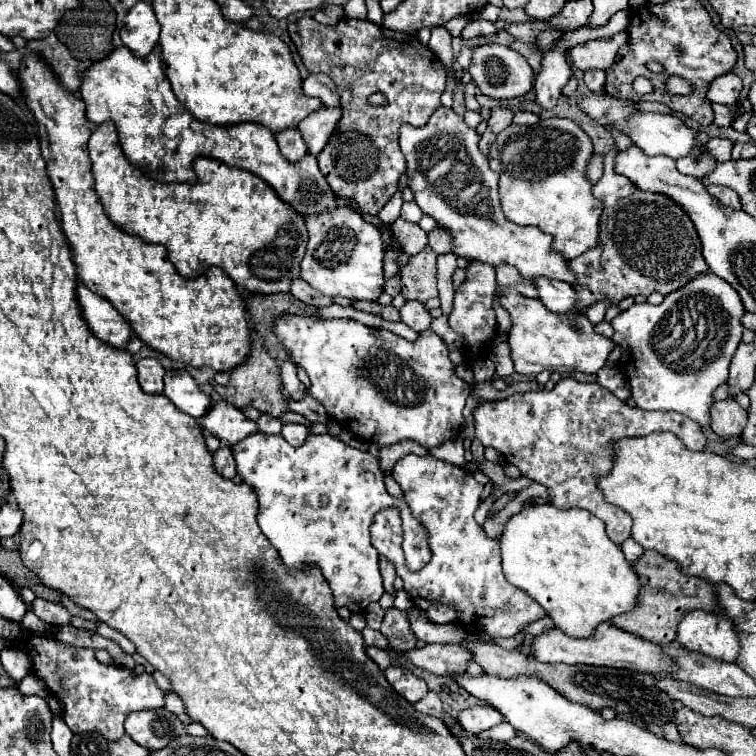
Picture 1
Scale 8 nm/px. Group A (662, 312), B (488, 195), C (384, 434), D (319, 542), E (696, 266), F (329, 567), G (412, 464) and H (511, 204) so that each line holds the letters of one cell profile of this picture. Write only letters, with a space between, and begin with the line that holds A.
A
B
C
D F
E
G
H

